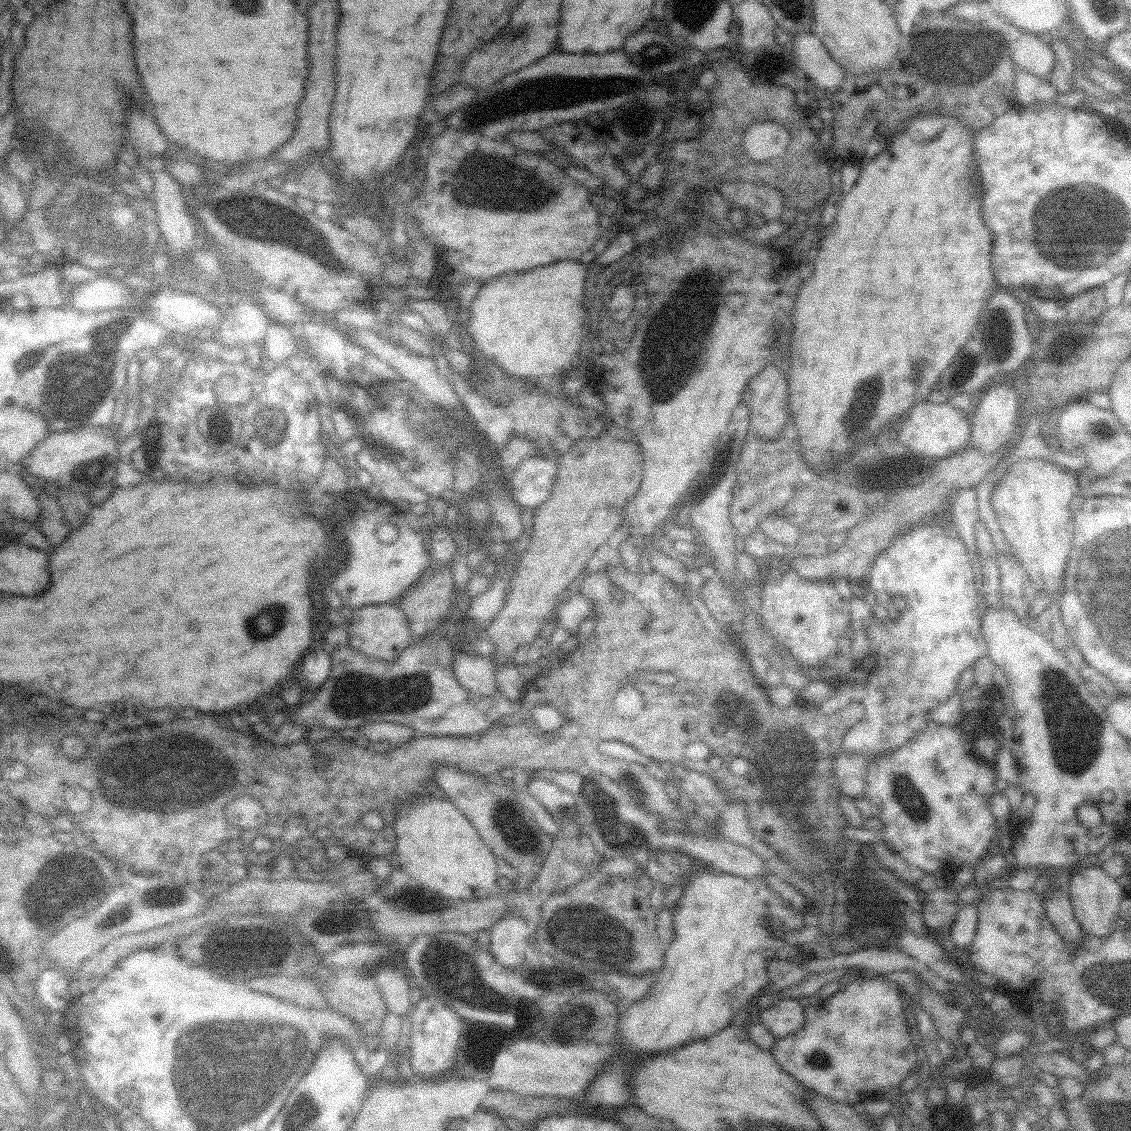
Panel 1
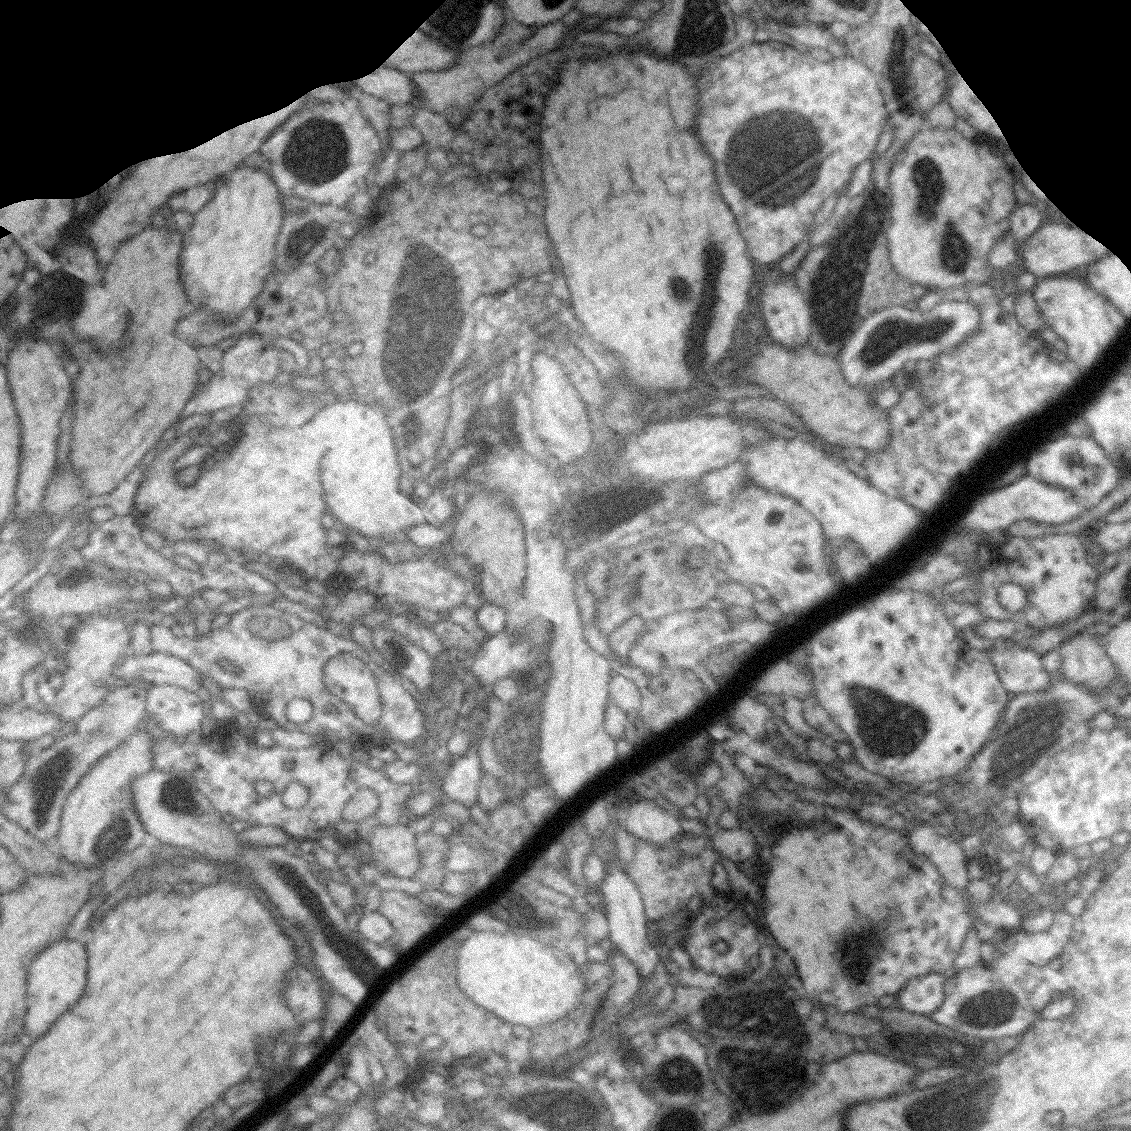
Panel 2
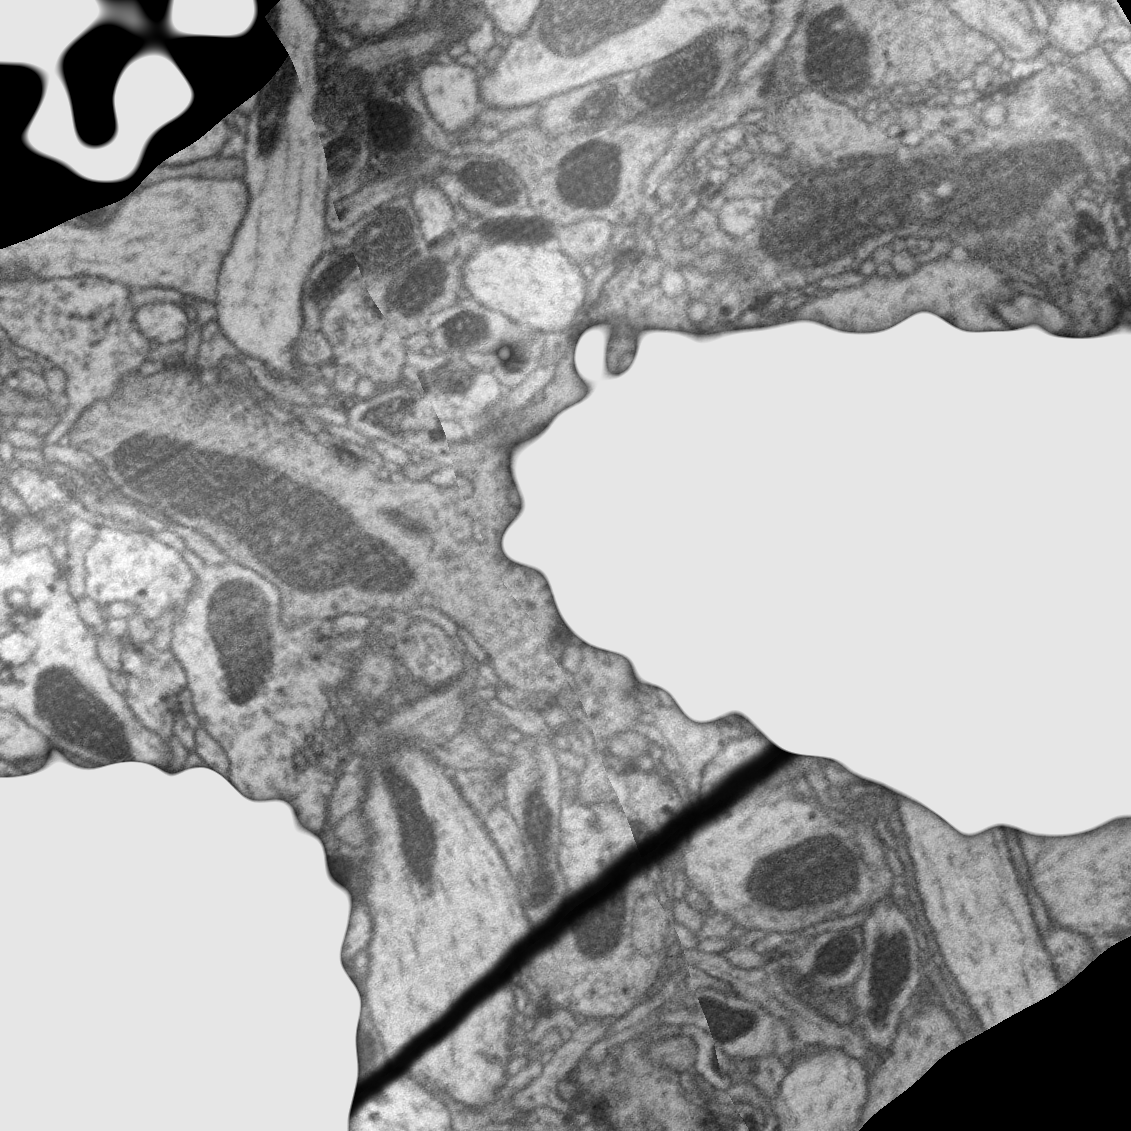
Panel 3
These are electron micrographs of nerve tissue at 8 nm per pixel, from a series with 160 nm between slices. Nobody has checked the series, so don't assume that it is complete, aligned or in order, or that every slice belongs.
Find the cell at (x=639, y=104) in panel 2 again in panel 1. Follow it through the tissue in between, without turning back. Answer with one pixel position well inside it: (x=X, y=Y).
(x=901, y=277)

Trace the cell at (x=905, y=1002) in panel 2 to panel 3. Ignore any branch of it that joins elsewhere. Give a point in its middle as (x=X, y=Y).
(x=165, y=323)

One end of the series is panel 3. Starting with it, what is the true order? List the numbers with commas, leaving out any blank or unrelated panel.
3, 1, 2

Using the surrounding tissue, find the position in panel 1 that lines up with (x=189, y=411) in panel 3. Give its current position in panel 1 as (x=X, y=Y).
(x=817, y=932)

